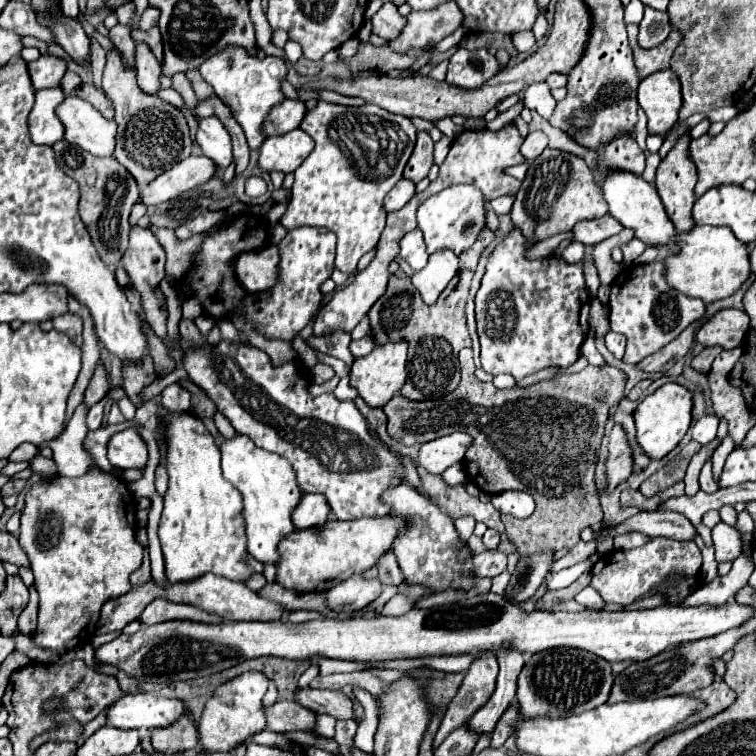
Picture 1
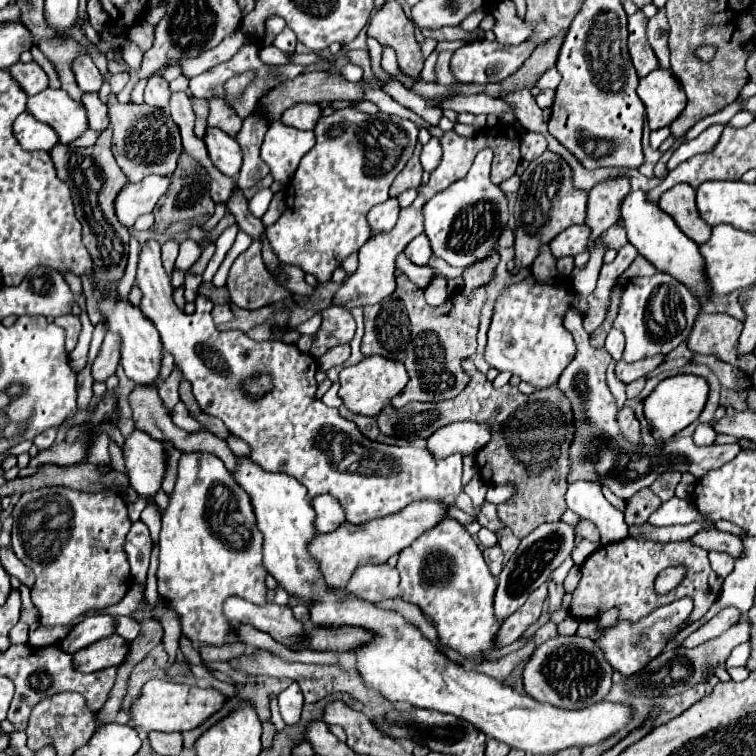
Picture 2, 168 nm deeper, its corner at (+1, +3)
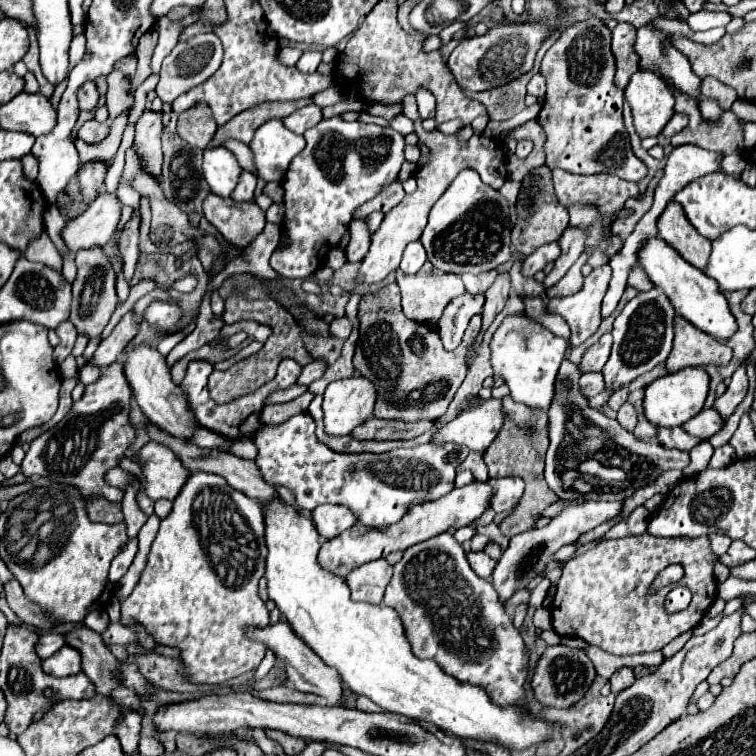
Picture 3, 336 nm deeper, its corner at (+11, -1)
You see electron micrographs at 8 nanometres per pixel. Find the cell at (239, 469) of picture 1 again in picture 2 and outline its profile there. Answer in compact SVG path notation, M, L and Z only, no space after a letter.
M240 457L234 479L250 491L258 529L264 535L264 567L268 573L288 595L312 603L310 623L314 627L350 625L372 633L370 641L354 649L356 669L362 673L362 681L380 691L388 701L404 701L420 709L450 713L468 721L484 735L528 755L554 755L568 747L596 745L630 721L630 707L620 703L602 701L576 711L560 709L550 703L540 703L526 693L518 693L504 681L472 669L466 671L464 665L438 651L438 647L398 611L380 609L370 601L362 601L356 595L324 583L318 561L308 551L308 543L318 531L314 527L312 499L306 495L302 483L284 473L266 473L248 457Z

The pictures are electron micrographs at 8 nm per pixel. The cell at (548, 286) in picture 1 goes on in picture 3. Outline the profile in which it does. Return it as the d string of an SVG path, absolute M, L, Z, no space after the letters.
M514 313L504 317L490 341L490 363L494 375L504 377L510 387L514 401L520 401L528 407L548 409L548 403L554 395L554 379L566 351L566 341L550 333L546 327L538 325L532 319L526 319L526 313Z

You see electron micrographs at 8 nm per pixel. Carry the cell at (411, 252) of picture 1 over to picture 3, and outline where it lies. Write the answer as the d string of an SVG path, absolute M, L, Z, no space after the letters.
M420 241L408 243L408 247L404 249L404 257L400 261L400 269L404 273L416 273L424 263L426 263L426 251L422 243Z

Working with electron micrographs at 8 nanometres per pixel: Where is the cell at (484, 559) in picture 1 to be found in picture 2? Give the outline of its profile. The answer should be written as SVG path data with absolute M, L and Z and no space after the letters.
M494 545L490 549L484 549L484 561L490 567L492 575L498 575L502 571L502 561L504 561L504 553L502 553L500 545Z

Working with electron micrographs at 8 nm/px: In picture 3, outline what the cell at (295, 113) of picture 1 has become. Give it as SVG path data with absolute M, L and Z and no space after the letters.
M308 105L308 107L302 107L298 111L294 111L292 115L288 115L286 119L282 119L282 123L294 131L294 133L304 133L306 129L318 125L322 121L322 109L316 107L316 105Z

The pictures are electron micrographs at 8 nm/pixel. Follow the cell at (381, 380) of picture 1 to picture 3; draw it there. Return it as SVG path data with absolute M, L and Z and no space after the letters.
M362 377L332 381L324 391L324 427L330 435L348 435L354 427L372 417L378 391L376 385Z

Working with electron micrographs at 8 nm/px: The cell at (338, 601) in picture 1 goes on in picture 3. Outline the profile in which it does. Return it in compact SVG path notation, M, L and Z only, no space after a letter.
M380 559L364 563L362 567L354 569L346 577L346 583L352 591L354 601L378 605L382 601L384 589L390 583L390 579L392 579L392 565L386 559Z

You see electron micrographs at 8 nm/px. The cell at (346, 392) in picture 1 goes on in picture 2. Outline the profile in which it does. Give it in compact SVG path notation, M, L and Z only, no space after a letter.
M334 383L334 385L324 393L322 403L326 403L328 407L336 407L336 409L338 409L338 407L342 405L342 399L338 397L338 387L340 387L340 385L338 385L338 383Z

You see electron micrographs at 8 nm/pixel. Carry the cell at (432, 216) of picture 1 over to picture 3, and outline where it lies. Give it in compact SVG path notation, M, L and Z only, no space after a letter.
M462 169L454 183L444 191L444 195L436 201L428 215L428 225L420 237L428 261L434 263L440 271L446 273L484 273L490 269L496 269L498 265L506 263L512 255L512 245L510 245L510 229L512 223L508 219L508 203L506 199L492 187L484 185L480 181L480 175L474 169Z

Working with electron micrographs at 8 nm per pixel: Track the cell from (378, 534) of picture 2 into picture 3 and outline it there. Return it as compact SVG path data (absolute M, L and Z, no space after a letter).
M472 483L466 485L462 489L454 489L452 493L436 499L436 501L426 501L420 505L414 505L408 509L408 513L394 523L392 527L384 527L384 529L368 529L360 523L356 523L354 527L346 529L342 535L322 543L320 553L318 553L318 563L320 567L324 567L326 571L346 577L352 569L382 559L394 551L406 551L408 547L426 541L438 533L444 533L448 529L460 529L470 525L474 519L478 519L484 509L488 507L488 499L490 499L490 487L486 483Z

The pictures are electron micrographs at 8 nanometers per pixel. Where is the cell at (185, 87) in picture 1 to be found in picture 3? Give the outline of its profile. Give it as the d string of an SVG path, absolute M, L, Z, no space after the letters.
M196 103L178 117L178 135L194 149L206 149L216 133L216 121L206 103Z

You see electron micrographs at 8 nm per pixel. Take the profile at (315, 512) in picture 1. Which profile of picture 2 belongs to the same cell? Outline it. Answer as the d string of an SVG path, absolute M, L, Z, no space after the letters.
M318 495L314 499L314 511L316 511L316 529L320 533L336 531L342 523L346 523L342 505L332 495Z

